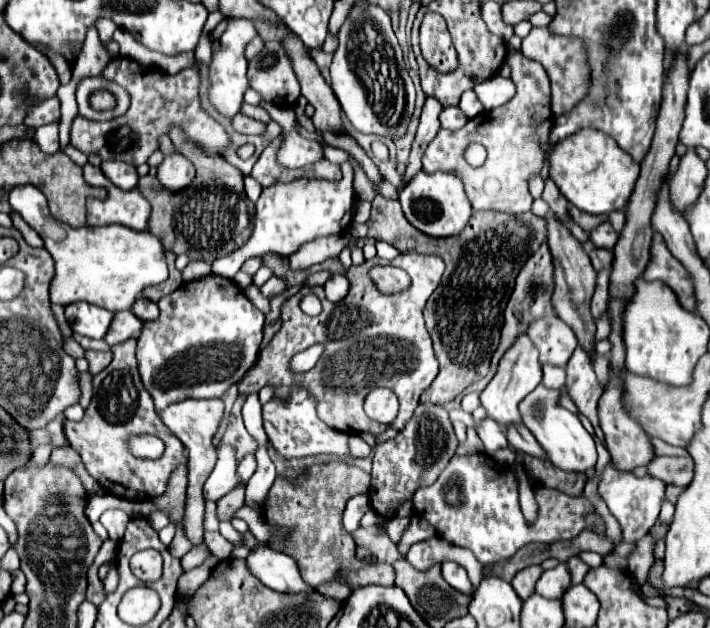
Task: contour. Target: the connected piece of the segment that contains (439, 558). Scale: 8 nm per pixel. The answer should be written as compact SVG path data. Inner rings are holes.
M438 536L430 538L430 540L422 540L418 544L412 544L412 548L406 554L406 560L416 568L416 570L426 570L436 562L446 562L452 560L460 566L466 568L468 578L472 580L474 588L482 582L484 574L482 574L482 564L474 558L474 554L466 548L458 548Z

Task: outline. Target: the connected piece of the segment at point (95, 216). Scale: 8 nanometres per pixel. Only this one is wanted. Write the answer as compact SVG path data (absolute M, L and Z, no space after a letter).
M90 164L84 166L84 180L92 188L104 188L106 198L88 198L88 226L106 226L106 224L122 224L134 230L146 230L150 220L150 204L142 198L140 190L134 188L130 192L114 186L100 168Z

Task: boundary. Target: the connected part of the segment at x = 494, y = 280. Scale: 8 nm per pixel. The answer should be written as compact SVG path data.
M378 192L372 200L372 216L368 223L353 224L350 232L355 238L372 236L374 240L384 240L396 246L400 252L434 254L446 262L442 284L430 296L424 310L426 328L432 336L434 354L440 362L440 374L422 392L420 402L444 406L470 384L482 380L488 374L492 354L498 348L504 310L514 290L514 280L530 254L546 240L546 220L532 212L518 216L502 212L474 212L460 234L450 238L432 238L416 230L406 220L398 200L386 198Z

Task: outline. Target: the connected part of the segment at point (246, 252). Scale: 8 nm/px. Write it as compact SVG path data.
M348 162L341 164L342 175L340 182L326 182L326 180L294 180L294 182L278 182L270 188L264 188L258 202L256 202L256 214L254 214L254 228L252 236L246 244L242 244L232 254L218 258L212 264L212 272L224 278L234 278L236 272L242 268L242 264L252 256L264 256L264 254L280 254L290 256L294 254L302 244L312 242L322 236L330 234L342 234L352 224L352 213L355 204L354 171Z

